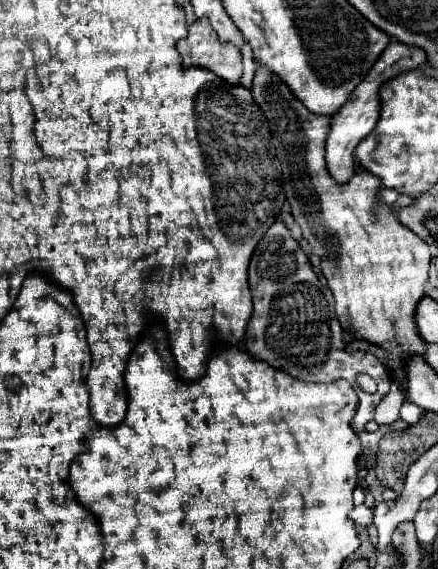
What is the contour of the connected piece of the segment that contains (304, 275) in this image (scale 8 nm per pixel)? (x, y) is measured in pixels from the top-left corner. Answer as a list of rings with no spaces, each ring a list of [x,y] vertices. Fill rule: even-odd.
[[[276,221],[258,243],[250,261],[248,283],[254,297],[254,311],[246,331],[246,351],[254,359],[264,361],[290,377],[302,379],[304,383],[332,383],[340,379],[352,383],[360,371],[372,375],[378,383],[376,393],[370,395],[356,389],[360,405],[352,419],[352,429],[362,431],[364,425],[374,419],[374,409],[390,391],[392,379],[372,353],[344,351],[344,329],[332,309],[334,297],[330,289],[318,281],[306,253],[300,249],[298,241],[292,239],[282,221]]]

